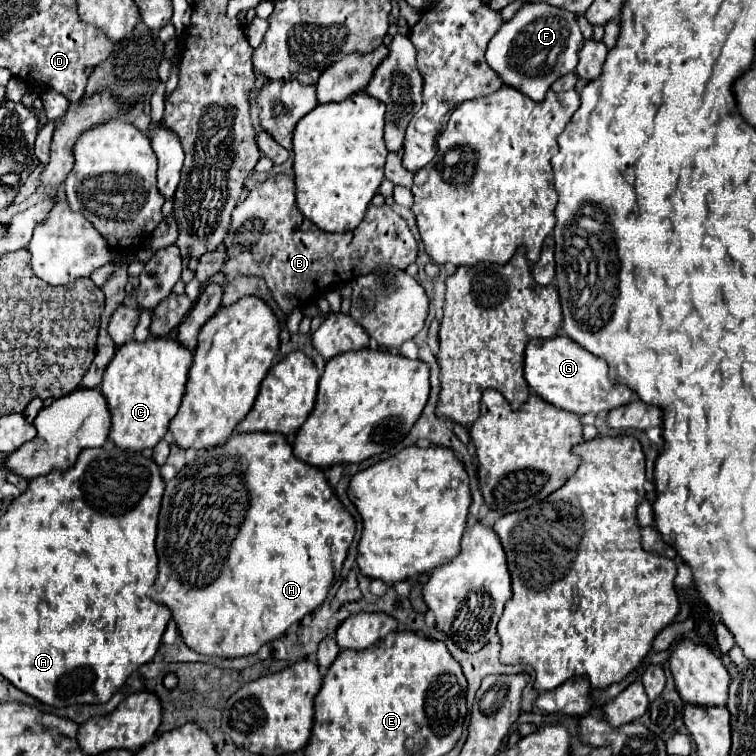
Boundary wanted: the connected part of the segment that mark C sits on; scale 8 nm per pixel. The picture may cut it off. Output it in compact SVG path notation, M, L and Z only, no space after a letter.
M149 338L145 342L129 340L117 348L101 384L101 392L105 394L113 416L109 438L115 446L127 450L155 448L155 444L165 436L169 420L181 406L191 364L193 352L171 338Z

